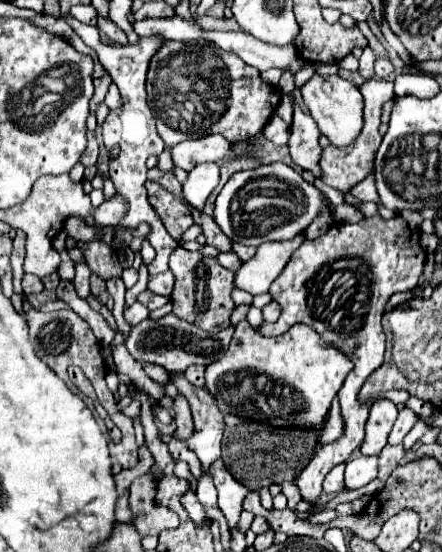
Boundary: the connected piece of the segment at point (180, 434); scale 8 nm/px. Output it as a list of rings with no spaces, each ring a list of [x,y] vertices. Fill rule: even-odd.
[[[179,395],[177,399],[175,399],[175,405],[173,405],[173,409],[175,409],[175,417],[173,417],[173,421],[175,421],[175,425],[177,425],[177,429],[175,429],[175,433],[171,435],[171,439],[179,439],[179,441],[187,441],[187,437],[191,437],[191,433],[193,433],[193,419],[191,419],[191,411],[189,411],[189,403],[187,403],[187,399],[183,399],[183,395]]]

